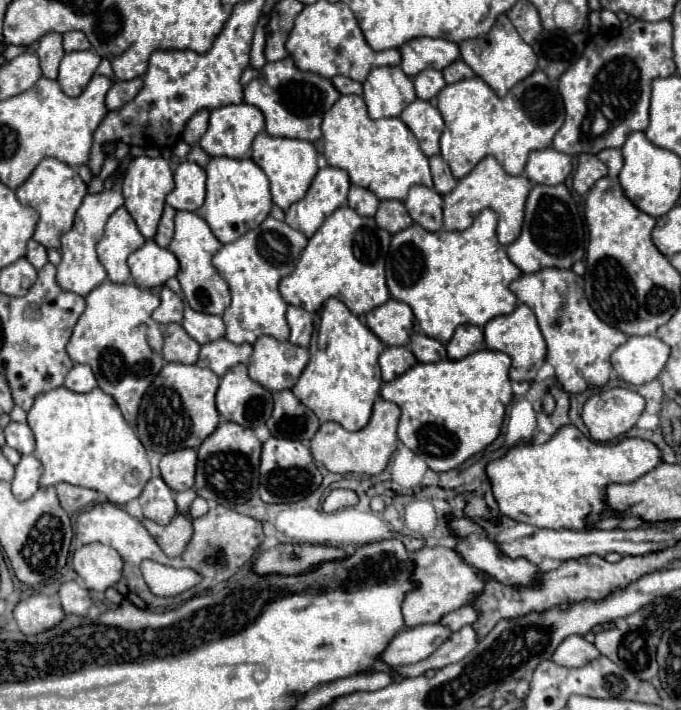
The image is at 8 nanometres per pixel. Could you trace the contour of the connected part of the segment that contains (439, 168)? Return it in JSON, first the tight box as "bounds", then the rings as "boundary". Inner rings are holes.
{"bounds":[430,156,458,194],"boundary":[[[432,156],[430,158],[430,170],[432,170],[432,178],[434,178],[434,190],[438,194],[448,194],[456,184],[458,180],[452,176],[448,164],[442,160],[442,156]]]}

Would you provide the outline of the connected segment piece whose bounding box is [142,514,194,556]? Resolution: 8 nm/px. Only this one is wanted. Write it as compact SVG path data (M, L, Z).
M176 514L168 526L160 526L146 518L142 520L142 524L168 556L180 556L184 552L184 546L188 546L188 542L192 540L192 520L184 514Z

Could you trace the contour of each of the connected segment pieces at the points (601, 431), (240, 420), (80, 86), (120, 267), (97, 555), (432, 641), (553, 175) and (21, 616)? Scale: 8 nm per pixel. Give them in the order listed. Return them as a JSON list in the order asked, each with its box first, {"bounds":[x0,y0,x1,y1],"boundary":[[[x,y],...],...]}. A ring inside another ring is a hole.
[{"bounds":[582,388,644,442],"boundary":[[[610,388],[586,400],[582,420],[596,442],[608,442],[636,426],[644,398],[628,388]]]},{"bounds":[216,364,272,428],"boundary":[[[236,364],[220,378],[216,408],[230,422],[258,428],[270,418],[272,394],[248,378],[248,368],[244,364]]]},{"bounds":[58,50,102,96],"boundary":[[[92,50],[64,54],[60,62],[60,74],[58,74],[62,92],[68,96],[78,96],[94,76],[100,60],[102,58]]]},{"bounds":[98,206,146,282],"boundary":[[[122,206],[118,208],[106,222],[106,230],[102,240],[98,242],[98,258],[108,272],[108,278],[112,282],[128,282],[130,270],[128,270],[128,256],[138,250],[146,238],[140,234],[136,222],[128,214],[128,210]]]},{"bounds":[72,544,124,592],"boundary":[[[86,544],[74,552],[72,566],[78,576],[84,580],[88,590],[104,592],[120,580],[124,560],[116,550],[104,544]]]},{"bounds":[378,622,452,668],"boundary":[[[438,622],[402,630],[400,634],[396,634],[396,638],[392,638],[384,654],[380,654],[378,658],[390,668],[416,664],[420,660],[426,660],[432,652],[436,652],[450,634],[452,632]]]},{"bounds":[526,148,572,186],"boundary":[[[554,148],[534,150],[528,156],[526,176],[530,178],[532,184],[556,186],[556,184],[562,184],[570,172],[572,172],[570,156],[562,154]]]},{"bounds":[14,594,64,634],"boundary":[[[32,594],[30,598],[22,600],[14,608],[14,618],[20,626],[22,634],[40,634],[56,626],[56,622],[64,620],[64,610],[56,598],[44,594]]]}]

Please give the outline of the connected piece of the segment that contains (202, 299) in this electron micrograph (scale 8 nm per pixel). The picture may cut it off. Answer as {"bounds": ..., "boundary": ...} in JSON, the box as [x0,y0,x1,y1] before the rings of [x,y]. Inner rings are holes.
{"bounds":[168,210,230,314],"boundary":[[[180,210],[176,212],[176,232],[168,246],[168,250],[178,258],[180,270],[178,270],[178,282],[182,286],[184,298],[190,304],[192,310],[206,312],[206,314],[222,314],[230,304],[230,290],[228,282],[218,274],[218,270],[212,266],[212,256],[222,248],[220,240],[212,234],[210,226],[204,218],[200,218],[194,212]]]}

